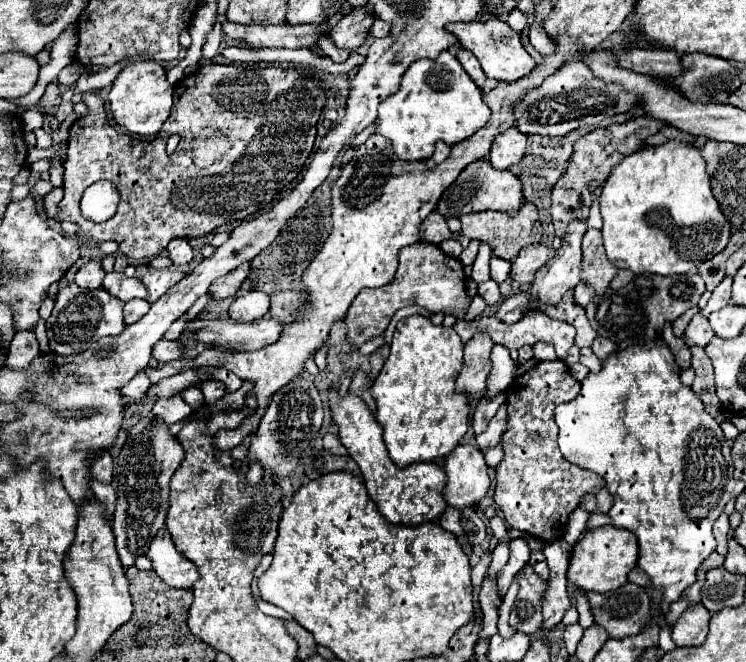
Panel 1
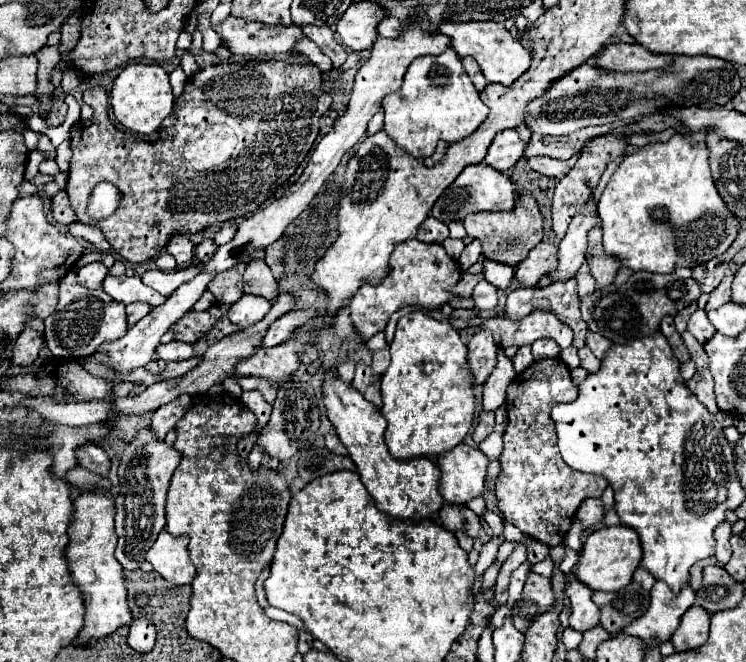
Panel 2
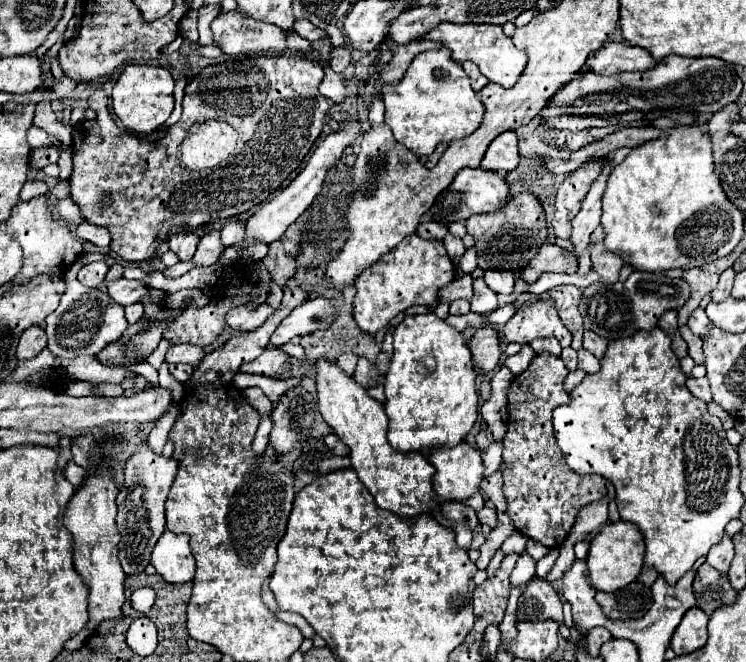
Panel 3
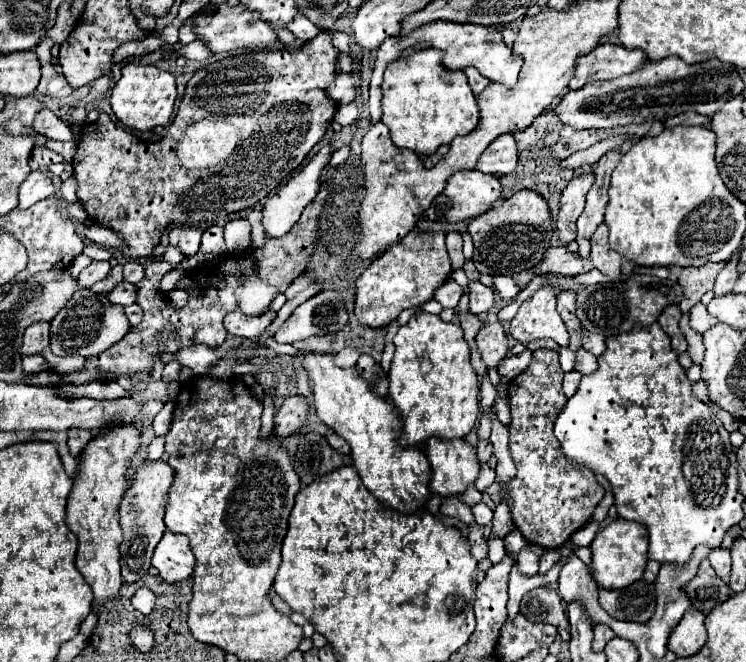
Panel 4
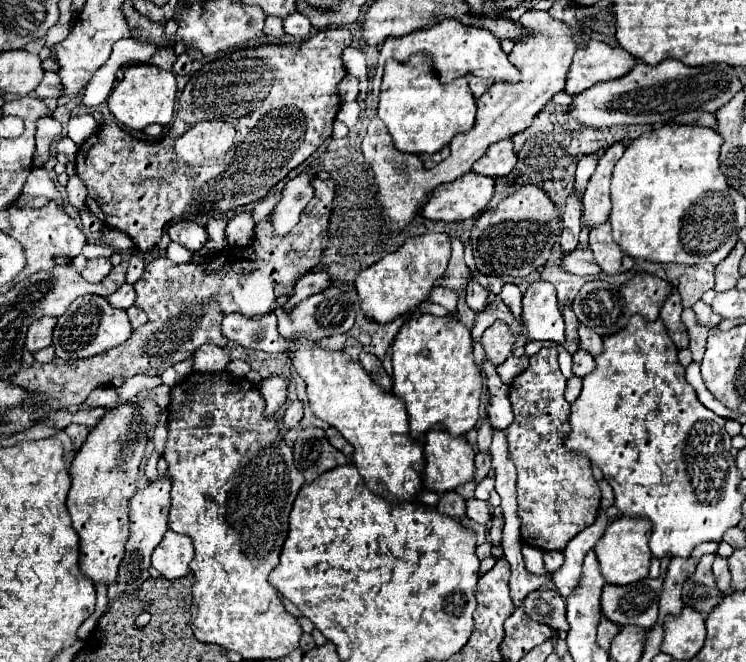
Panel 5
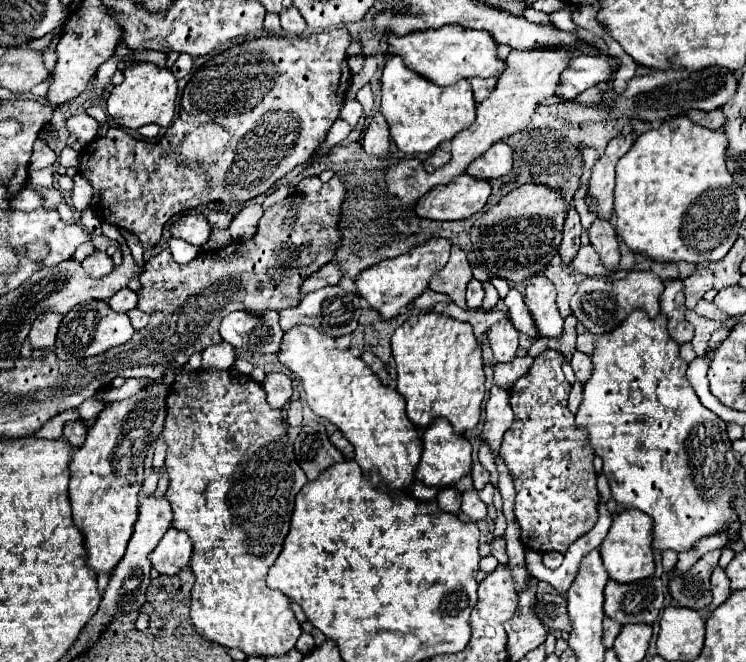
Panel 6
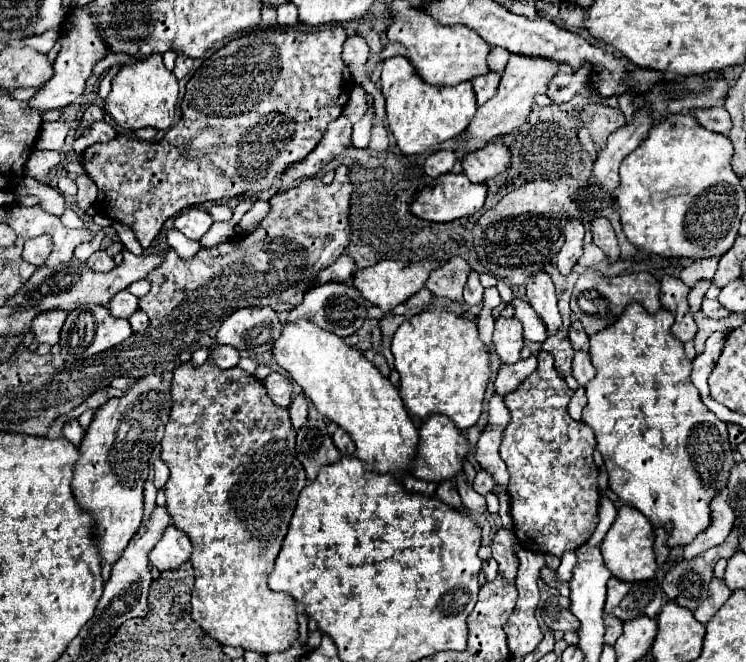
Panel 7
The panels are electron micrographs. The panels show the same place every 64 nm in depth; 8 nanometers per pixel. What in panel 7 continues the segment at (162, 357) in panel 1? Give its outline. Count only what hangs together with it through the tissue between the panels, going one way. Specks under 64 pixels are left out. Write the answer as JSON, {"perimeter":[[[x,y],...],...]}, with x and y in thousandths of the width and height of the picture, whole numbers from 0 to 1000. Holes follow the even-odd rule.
{"perimeter":[[[295,523],[295,526],[282,529],[279,544],[284,544],[284,547],[287,547],[290,553],[295,553],[295,556],[311,556],[311,553],[319,550],[322,535],[319,535],[319,529],[311,526],[311,523]]]}

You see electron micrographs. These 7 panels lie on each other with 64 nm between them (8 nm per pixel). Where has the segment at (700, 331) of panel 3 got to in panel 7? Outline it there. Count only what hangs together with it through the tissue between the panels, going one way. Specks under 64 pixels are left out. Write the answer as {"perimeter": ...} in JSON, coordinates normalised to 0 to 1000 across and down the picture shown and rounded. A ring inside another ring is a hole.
{"perimeter":[[[944,453],[944,456],[941,456],[938,471],[941,471],[944,477],[954,480],[954,483],[965,483],[965,480],[979,477],[979,471],[976,471],[973,465],[968,465],[968,462],[965,462],[960,453]]]}

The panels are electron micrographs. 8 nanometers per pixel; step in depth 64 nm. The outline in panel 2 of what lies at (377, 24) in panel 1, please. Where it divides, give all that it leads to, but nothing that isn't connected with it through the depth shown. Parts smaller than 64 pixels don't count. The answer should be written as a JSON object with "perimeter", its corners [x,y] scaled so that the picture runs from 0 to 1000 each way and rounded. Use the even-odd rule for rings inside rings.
{"perimeter":[[[515,27],[509,36],[507,36],[507,54],[515,54],[515,57],[534,57],[539,48],[536,48],[536,30],[534,27]]]}

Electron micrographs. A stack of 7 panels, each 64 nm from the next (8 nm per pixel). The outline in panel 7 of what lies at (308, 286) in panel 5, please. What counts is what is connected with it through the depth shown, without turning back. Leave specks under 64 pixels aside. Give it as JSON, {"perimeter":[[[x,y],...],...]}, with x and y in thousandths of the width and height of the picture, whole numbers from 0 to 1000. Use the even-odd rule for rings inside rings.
{"perimeter":[[[456,387],[448,399],[442,399],[440,405],[434,405],[426,420],[424,420],[424,432],[429,429],[440,429],[440,426],[461,426],[472,417],[472,408],[475,408],[475,396],[469,387]]]}

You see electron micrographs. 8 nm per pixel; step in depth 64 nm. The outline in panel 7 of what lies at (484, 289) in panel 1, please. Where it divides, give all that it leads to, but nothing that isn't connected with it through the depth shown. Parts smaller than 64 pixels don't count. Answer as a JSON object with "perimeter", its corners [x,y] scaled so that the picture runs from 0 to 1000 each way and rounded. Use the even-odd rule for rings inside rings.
{"perimeter":[[[633,411],[627,417],[627,426],[625,426],[625,435],[622,435],[622,453],[627,462],[638,462],[646,456],[646,444],[649,444],[649,435],[641,423],[641,411]]]}

